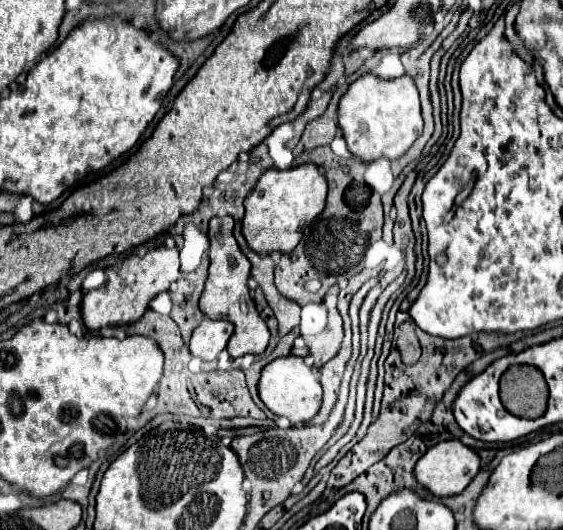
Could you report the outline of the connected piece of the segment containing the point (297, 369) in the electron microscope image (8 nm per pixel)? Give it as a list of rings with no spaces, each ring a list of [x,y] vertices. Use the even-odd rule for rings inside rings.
[[[292,354],[284,356],[284,358],[276,358],[264,368],[262,378],[258,382],[258,394],[260,394],[260,400],[266,404],[266,408],[270,412],[274,412],[276,416],[286,416],[292,424],[310,422],[322,406],[320,378],[304,362],[304,358],[292,356]]]

